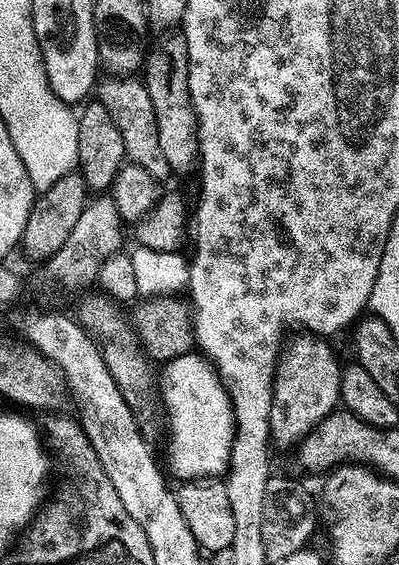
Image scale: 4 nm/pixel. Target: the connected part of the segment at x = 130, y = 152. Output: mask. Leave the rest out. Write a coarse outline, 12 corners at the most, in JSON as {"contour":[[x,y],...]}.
{"contour":[[105,77],[95,95],[119,125],[126,160],[170,178],[155,108],[137,77]]}

